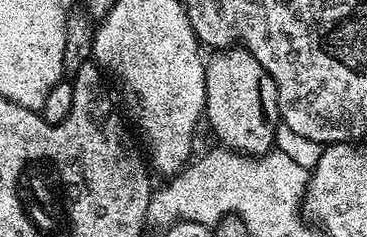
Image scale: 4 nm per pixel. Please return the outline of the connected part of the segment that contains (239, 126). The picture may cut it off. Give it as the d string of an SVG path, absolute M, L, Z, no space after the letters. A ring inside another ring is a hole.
M230 47L214 52L213 58L205 61L205 111L204 120L209 120L209 129L218 137L224 148L250 157L260 157L274 148L274 128L278 124L277 85L263 71L263 67L243 47Z

